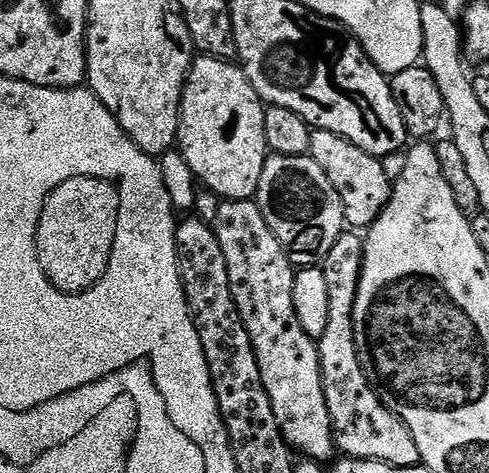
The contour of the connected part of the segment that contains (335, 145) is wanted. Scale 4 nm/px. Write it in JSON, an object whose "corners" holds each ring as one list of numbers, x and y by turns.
{"corners":[[312,129,311,132,309,157,317,160,317,164,321,164,321,168,325,168,333,188,337,188,337,196,341,196,346,225,351,228,359,228,355,226,371,227,386,208,387,201,391,199,393,180,389,176,385,176,382,161,371,154,366,154,361,148,357,148,357,144,349,144,349,140,345,140,333,132,317,129]]}

